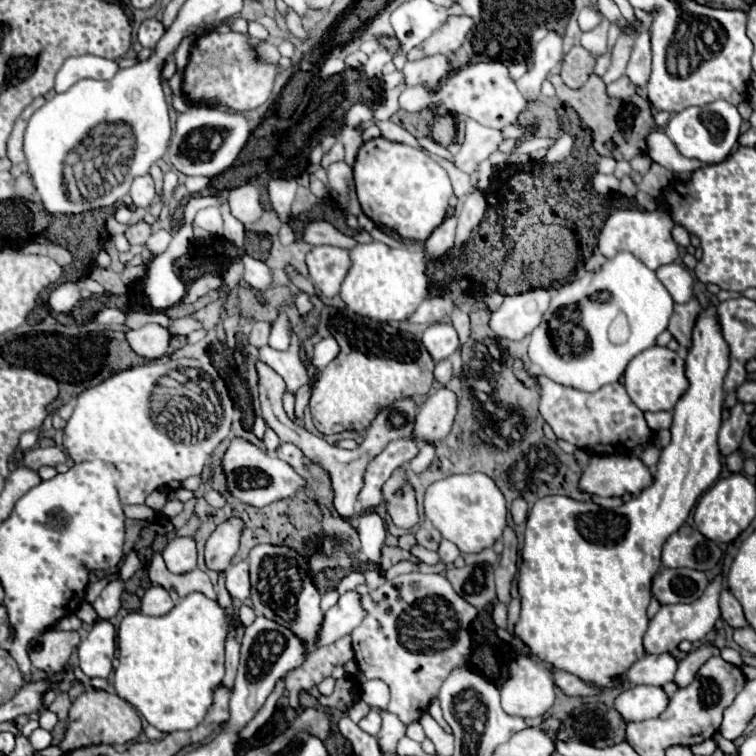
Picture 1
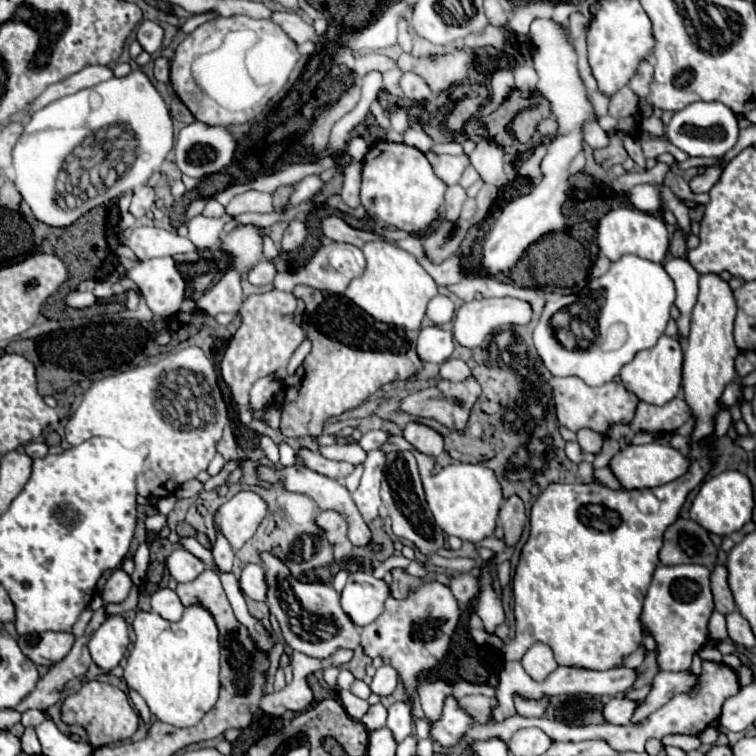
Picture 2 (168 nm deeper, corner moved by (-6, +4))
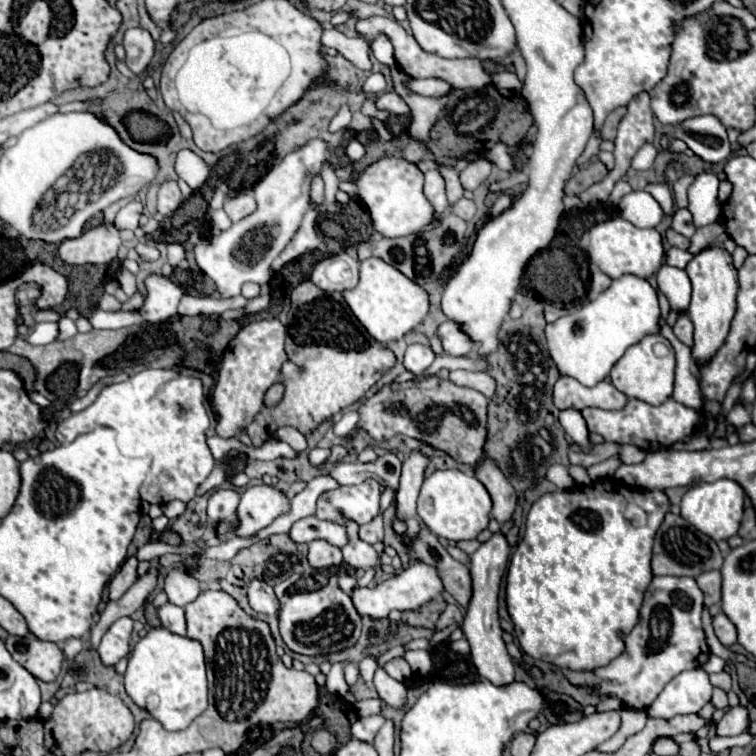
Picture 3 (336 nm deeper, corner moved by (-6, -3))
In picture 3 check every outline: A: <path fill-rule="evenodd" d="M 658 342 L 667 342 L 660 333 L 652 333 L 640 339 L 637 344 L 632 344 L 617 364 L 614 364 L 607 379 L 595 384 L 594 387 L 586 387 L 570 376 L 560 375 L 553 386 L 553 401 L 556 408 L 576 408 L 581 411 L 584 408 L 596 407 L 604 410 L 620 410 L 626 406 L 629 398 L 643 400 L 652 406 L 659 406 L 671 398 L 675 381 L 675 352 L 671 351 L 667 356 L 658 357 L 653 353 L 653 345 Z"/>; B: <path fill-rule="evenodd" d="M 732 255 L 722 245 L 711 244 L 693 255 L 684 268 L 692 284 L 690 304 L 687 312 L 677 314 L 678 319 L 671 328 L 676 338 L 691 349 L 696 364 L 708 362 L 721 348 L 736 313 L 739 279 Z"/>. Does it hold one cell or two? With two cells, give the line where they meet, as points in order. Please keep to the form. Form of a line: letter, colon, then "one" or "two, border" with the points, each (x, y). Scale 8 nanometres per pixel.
A: two, border (608, 378), (617, 389), (628, 399)
B: two, border (687, 312), (693, 326), (692, 349)

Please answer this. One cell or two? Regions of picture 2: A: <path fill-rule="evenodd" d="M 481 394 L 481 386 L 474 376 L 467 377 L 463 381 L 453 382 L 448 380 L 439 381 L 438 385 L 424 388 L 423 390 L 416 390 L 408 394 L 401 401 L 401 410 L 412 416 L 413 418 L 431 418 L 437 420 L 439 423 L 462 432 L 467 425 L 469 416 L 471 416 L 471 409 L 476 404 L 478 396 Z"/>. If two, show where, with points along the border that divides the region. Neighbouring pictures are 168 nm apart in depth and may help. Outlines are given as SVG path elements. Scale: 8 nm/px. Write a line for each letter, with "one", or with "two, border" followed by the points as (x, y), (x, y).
A: one

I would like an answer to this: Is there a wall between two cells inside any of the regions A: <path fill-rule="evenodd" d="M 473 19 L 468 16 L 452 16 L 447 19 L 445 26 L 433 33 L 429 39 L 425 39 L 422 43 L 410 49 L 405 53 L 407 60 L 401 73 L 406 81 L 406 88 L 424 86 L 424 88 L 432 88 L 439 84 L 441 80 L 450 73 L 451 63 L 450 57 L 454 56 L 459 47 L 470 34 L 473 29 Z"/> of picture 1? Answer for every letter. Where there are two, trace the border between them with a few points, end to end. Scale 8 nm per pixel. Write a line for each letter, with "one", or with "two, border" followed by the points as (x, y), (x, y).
A: two, border (449, 57), (436, 53), (407, 61)

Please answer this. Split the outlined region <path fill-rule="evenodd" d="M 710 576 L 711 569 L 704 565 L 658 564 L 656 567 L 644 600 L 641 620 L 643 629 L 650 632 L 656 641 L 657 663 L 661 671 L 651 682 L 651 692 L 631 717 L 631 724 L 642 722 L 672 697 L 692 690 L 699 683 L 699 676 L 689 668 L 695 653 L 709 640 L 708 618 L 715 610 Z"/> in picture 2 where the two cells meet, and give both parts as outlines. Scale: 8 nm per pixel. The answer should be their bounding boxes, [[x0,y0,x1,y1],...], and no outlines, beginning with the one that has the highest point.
[[642,564,715,672],[631,669,699,724]]

